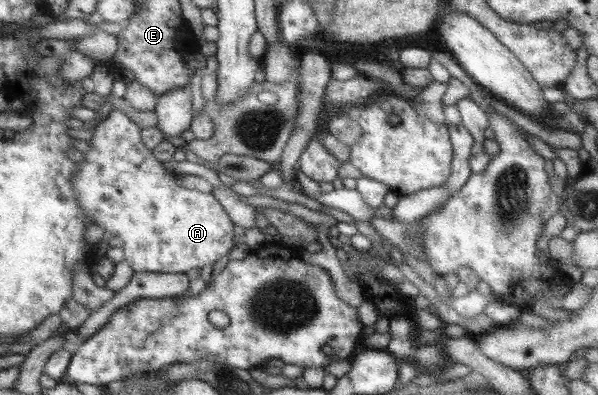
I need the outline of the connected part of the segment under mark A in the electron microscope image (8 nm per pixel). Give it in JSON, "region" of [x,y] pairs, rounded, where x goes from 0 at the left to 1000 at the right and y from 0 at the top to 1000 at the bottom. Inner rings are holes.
{"region":[[[187,273],[176,301],[167,309],[156,329],[152,352],[145,359],[145,382],[139,387],[139,403],[125,418],[125,428],[119,433],[119,476],[125,486],[125,506],[129,506],[129,522],[135,527],[135,537],[149,552],[147,567],[162,567],[169,572],[169,582],[177,587],[182,597],[192,597],[199,603],[206,620],[202,623],[207,643],[207,658],[216,663],[219,684],[226,691],[231,689],[261,689],[261,691],[309,691],[318,678],[336,678],[343,668],[356,668],[361,658],[366,658],[370,648],[383,638],[388,623],[393,618],[393,600],[390,587],[390,562],[383,552],[383,544],[373,532],[373,524],[363,504],[351,489],[339,489],[319,476],[308,476],[296,468],[289,441],[281,438],[269,423],[268,405],[263,405],[254,387],[254,377],[249,377],[239,367],[234,347],[234,327],[212,296],[202,278]]]}

